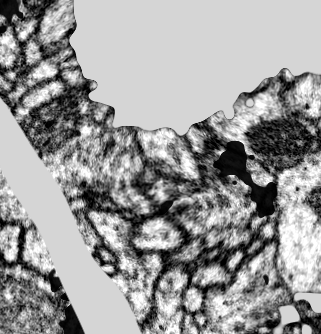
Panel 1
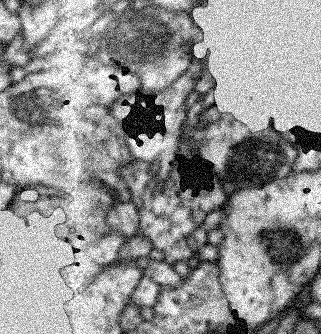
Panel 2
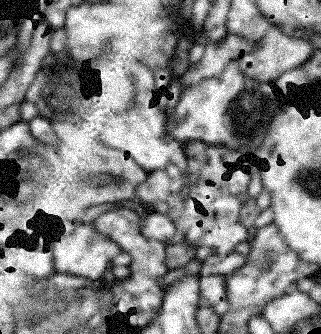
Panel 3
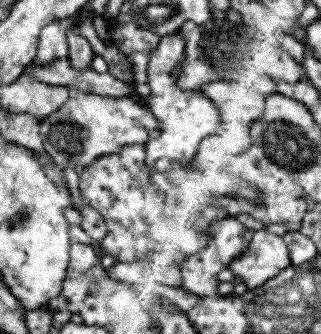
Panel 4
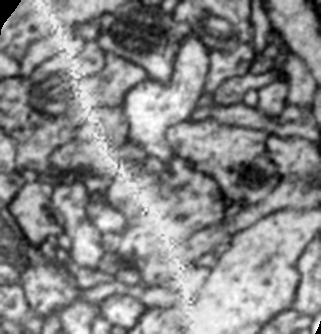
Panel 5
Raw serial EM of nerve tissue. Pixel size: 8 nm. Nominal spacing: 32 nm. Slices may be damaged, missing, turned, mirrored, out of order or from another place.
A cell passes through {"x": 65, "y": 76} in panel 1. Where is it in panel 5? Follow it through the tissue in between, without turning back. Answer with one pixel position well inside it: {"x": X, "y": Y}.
{"x": 91, "y": 59}

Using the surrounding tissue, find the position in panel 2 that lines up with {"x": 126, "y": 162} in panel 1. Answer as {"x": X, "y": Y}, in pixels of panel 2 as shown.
{"x": 114, "y": 153}

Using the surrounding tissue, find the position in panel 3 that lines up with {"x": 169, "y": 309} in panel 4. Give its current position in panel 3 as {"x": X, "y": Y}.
{"x": 179, "y": 291}

